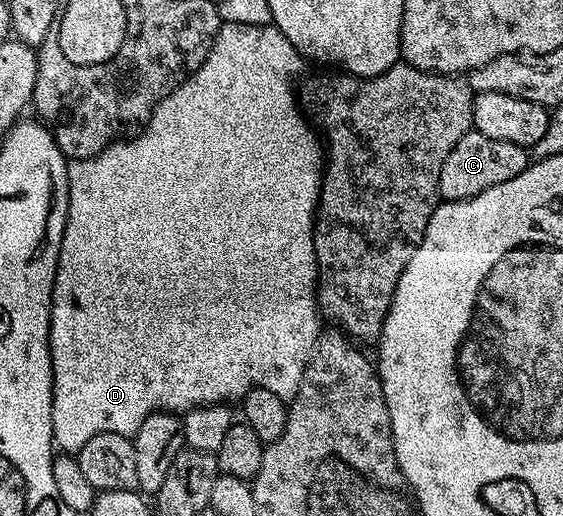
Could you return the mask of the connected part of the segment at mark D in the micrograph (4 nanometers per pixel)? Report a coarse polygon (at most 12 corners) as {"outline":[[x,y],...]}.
{"outline":[[223,22],[68,165],[52,432],[287,400],[324,146]]}

